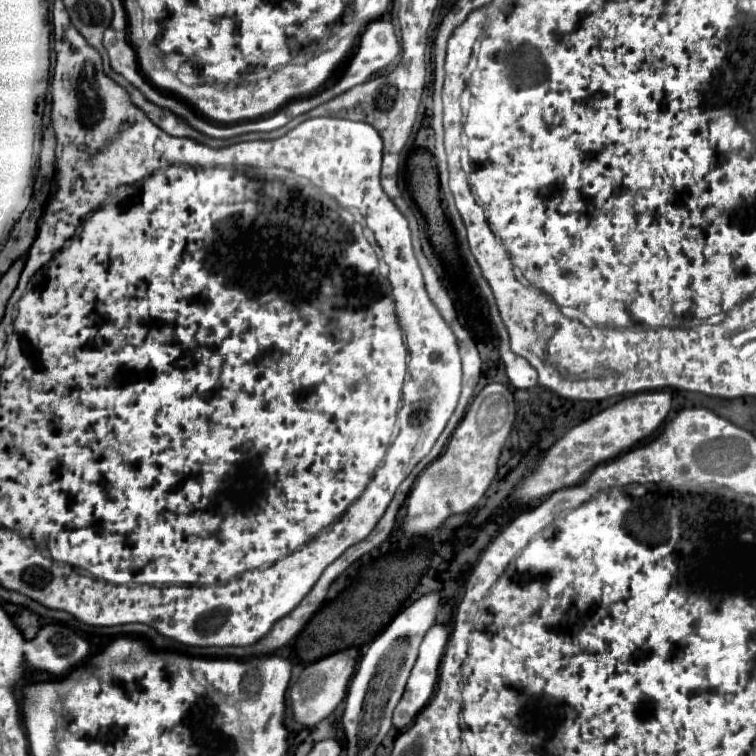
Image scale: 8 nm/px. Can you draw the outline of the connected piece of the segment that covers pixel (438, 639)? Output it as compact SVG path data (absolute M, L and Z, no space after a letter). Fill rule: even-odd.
M441 622L433 624L425 634L425 640L419 648L417 664L413 666L409 684L405 688L405 696L401 698L401 704L397 704L393 712L393 724L397 728L407 726L415 718L415 714L421 708L425 708L425 704L429 702L437 684L437 670L449 634L451 634L449 624L441 624Z

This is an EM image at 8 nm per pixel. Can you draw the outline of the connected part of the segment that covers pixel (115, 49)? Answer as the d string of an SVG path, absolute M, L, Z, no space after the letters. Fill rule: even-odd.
M123 16L125 20L119 20L115 24L111 24L105 30L103 36L103 46L109 52L109 56L113 56L114 61L117 61L117 68L121 68L121 74L135 86L135 88L145 88L147 80L141 74L135 48L127 42L127 16Z

